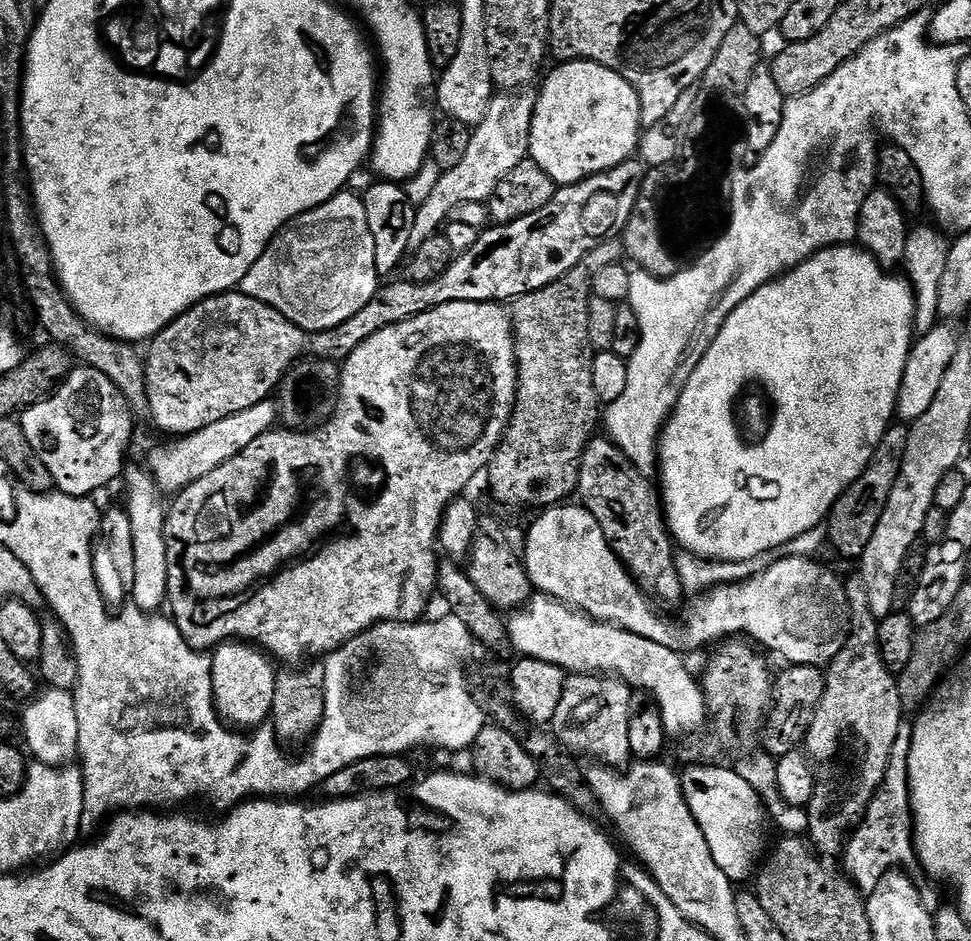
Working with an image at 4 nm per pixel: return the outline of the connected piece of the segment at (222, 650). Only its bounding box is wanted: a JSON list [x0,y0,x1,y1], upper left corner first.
[212,640,277,730]

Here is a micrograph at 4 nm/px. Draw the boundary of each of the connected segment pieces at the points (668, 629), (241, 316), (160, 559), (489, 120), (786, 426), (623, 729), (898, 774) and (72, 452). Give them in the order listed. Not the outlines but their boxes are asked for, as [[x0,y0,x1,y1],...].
[[522,502,850,666],[146,158,646,438],[126,467,170,614],[413,90,537,246],[658,246,916,562],[550,674,634,769],[842,722,926,894],[18,366,134,498]]

